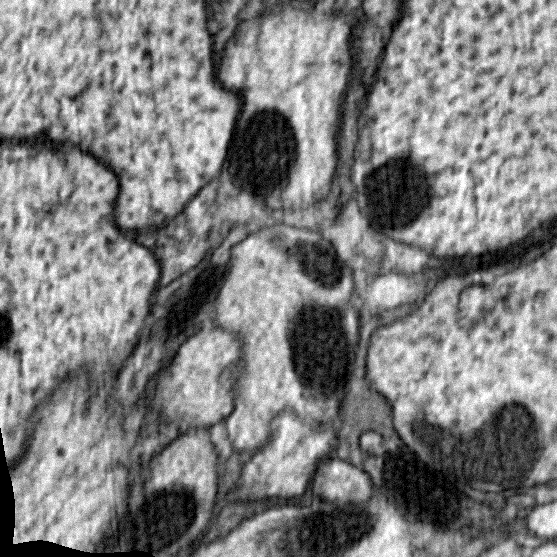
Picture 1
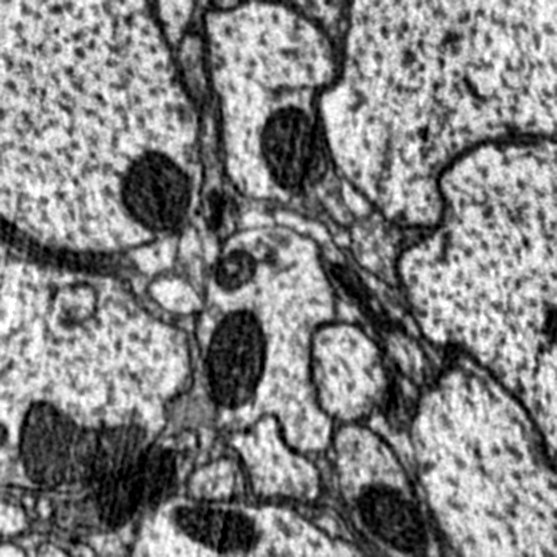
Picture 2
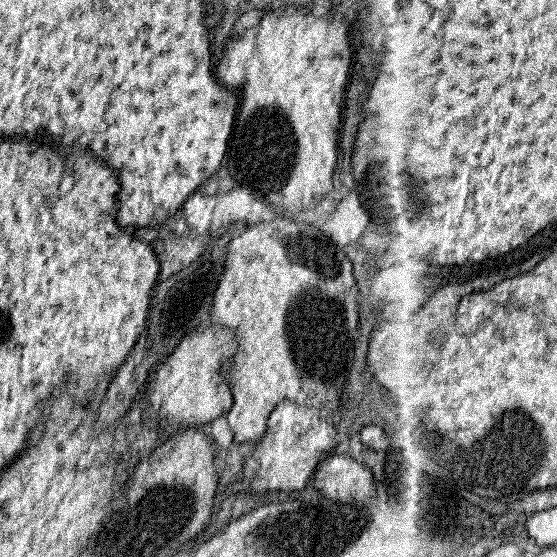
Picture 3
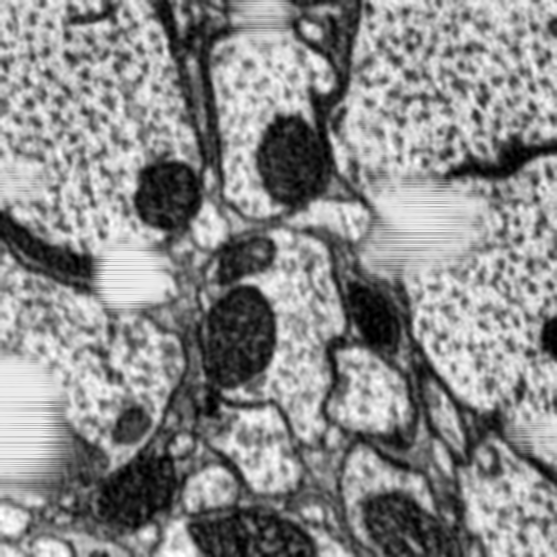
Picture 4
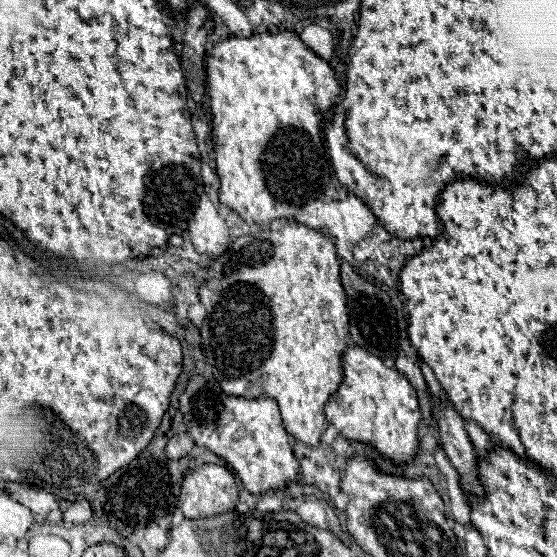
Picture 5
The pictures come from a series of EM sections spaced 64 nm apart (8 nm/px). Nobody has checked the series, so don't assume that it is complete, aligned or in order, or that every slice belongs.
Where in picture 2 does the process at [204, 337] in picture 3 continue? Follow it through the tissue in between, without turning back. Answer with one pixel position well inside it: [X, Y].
[348, 374]

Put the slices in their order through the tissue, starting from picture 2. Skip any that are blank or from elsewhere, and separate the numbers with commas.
2, 1, 3, 4, 5

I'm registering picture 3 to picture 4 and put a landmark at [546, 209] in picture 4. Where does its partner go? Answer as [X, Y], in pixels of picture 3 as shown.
[10, 203]

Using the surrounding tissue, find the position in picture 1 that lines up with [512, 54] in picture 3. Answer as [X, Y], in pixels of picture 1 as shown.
[512, 48]

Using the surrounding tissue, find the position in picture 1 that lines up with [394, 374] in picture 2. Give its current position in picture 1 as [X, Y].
[162, 374]

